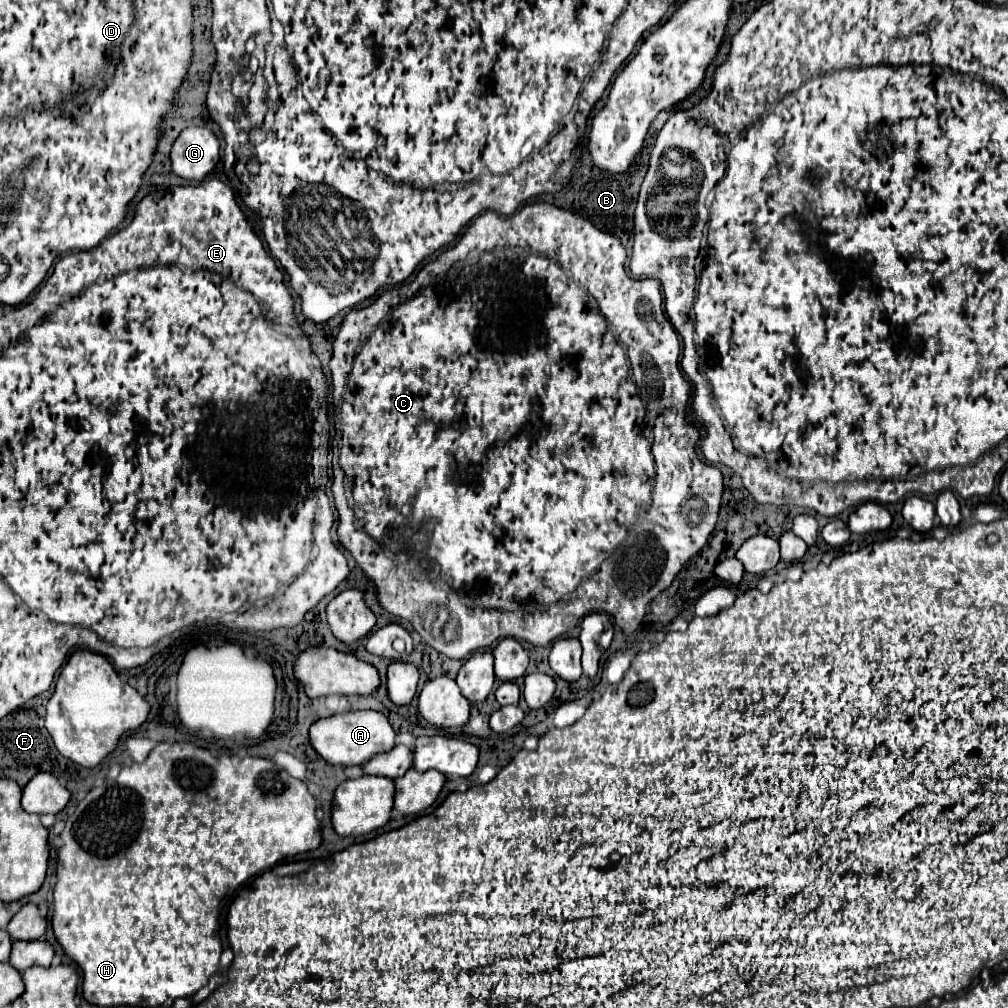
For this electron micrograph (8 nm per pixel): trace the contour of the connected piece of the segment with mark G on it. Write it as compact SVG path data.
M185 128L171 148L171 168L177 176L201 182L219 162L219 140L209 128Z

